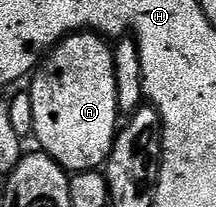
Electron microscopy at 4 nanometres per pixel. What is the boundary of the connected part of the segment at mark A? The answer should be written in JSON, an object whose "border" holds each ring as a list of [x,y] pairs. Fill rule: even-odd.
{"border":[[[89,30],[68,35],[39,64],[29,83],[33,101],[33,139],[40,143],[42,154],[56,159],[68,173],[102,168],[111,156],[115,137],[121,127],[121,112],[117,101],[115,52],[104,36]]]}

